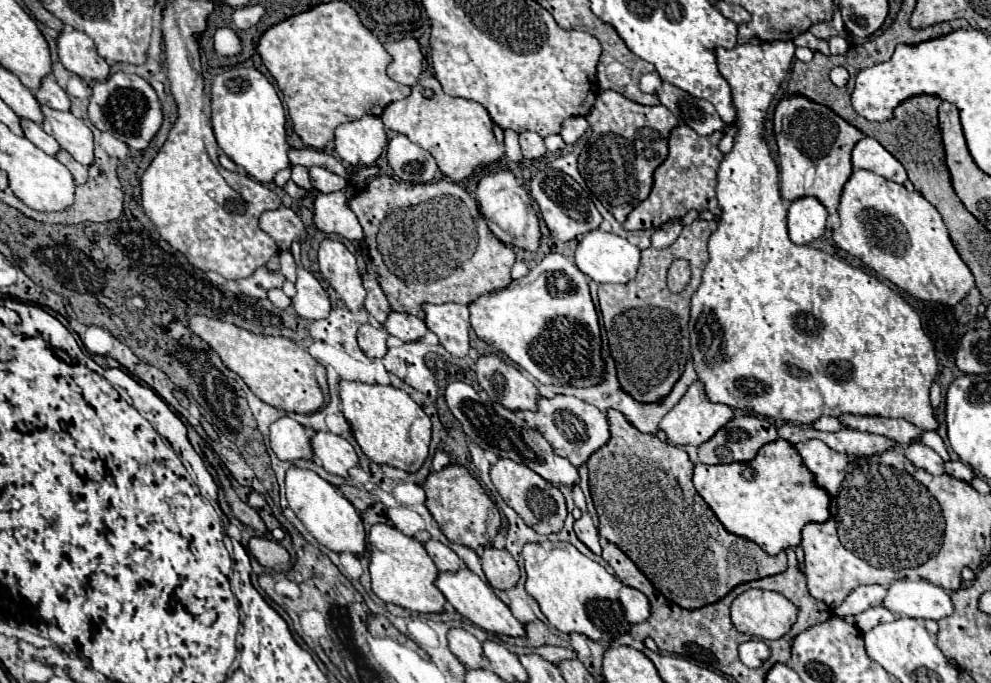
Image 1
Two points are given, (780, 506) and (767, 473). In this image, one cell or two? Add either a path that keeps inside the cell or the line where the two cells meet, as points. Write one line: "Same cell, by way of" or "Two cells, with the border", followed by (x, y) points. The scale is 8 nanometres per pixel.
Same cell, by way of (768, 491)

